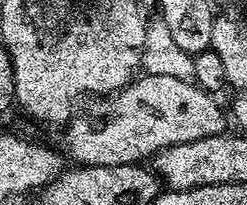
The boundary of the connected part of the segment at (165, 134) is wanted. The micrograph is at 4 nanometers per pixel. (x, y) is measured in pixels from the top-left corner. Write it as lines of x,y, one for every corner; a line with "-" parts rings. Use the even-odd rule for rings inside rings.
145,74
139,75
137,78
130,81
124,88
119,88
117,92
113,93
109,98
102,98
97,101
98,104
91,112
86,112
83,116
75,115
73,119
65,125
62,140
66,143
64,152
67,157
74,159
73,163
78,166
89,166
95,164
96,166
120,166
121,164
137,164
139,162
149,161
160,150
164,150
168,146
180,146
180,142
188,142
196,138
208,138
209,136
221,136
227,131
226,120
228,124
228,116
222,113
222,108
217,104
215,97
209,92
205,92
199,88
197,84
181,80
180,78
172,78
168,74
160,74
159,76
147,76

